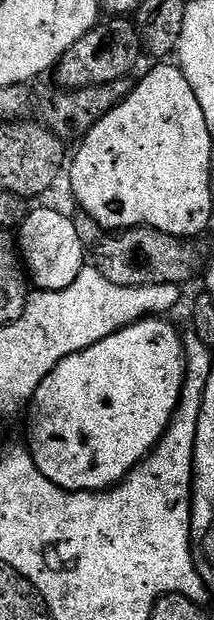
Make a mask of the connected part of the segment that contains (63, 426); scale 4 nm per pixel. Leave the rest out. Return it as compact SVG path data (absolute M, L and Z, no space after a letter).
M170 319L138 320L136 324L131 324L128 328L109 334L109 338L65 358L43 379L41 386L37 386L33 398L29 401L29 407L26 409L26 412L28 411L27 440L31 443L29 451L37 470L41 470L41 474L45 474L45 478L49 478L51 484L61 486L67 492L101 492L105 488L114 488L155 449L177 410L179 399L183 396L183 382L187 379L187 357L183 354L183 336L167 320Z

